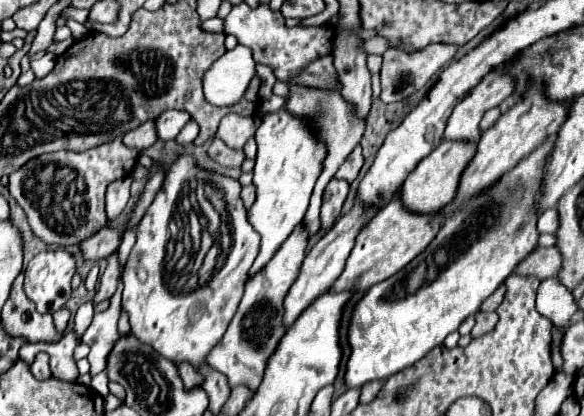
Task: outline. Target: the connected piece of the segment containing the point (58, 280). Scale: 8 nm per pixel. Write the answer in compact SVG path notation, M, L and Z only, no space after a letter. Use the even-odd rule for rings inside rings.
M63 251L37 253L25 269L25 295L37 305L39 313L55 313L71 295L75 259Z

